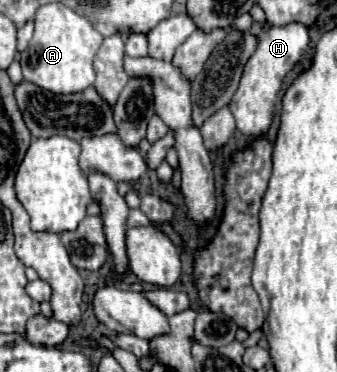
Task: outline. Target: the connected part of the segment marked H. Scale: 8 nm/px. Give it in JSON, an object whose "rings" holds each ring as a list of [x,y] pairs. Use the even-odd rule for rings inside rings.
{"rings":[[[254,22],[248,32],[256,38],[258,46],[256,46],[254,54],[248,58],[248,62],[244,66],[244,74],[238,84],[238,90],[234,92],[228,106],[236,118],[238,130],[250,138],[258,138],[268,132],[268,128],[272,124],[274,102],[280,92],[282,80],[294,68],[294,64],[302,60],[302,56],[308,50],[310,38],[308,38],[308,28],[304,24],[296,24],[296,22],[286,24],[286,26]]]}

